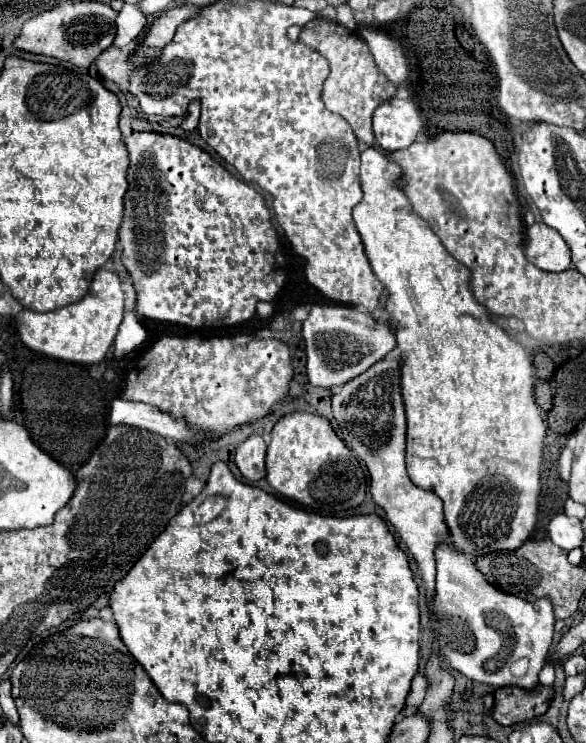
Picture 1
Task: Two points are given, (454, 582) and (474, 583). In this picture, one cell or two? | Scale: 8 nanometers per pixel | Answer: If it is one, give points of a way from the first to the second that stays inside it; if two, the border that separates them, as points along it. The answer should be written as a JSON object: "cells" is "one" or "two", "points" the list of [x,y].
{"cells":"one","points":[[464,579]]}

